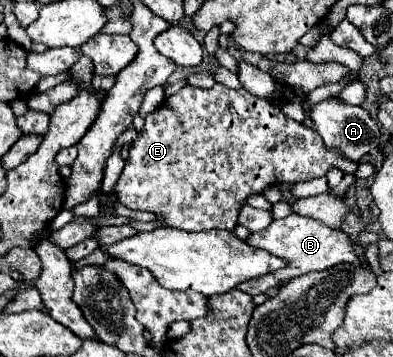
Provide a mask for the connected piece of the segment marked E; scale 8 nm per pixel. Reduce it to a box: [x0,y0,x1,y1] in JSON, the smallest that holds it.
[115,76,357,232]

